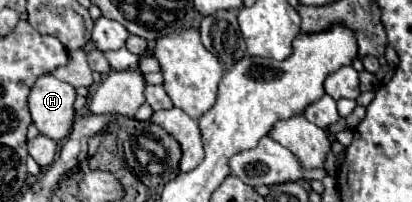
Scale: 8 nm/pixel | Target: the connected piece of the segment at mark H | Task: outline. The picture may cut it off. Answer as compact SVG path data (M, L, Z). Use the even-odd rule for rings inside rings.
M43 74L29 96L29 110L41 134L63 140L69 136L75 118L75 88L51 74Z

